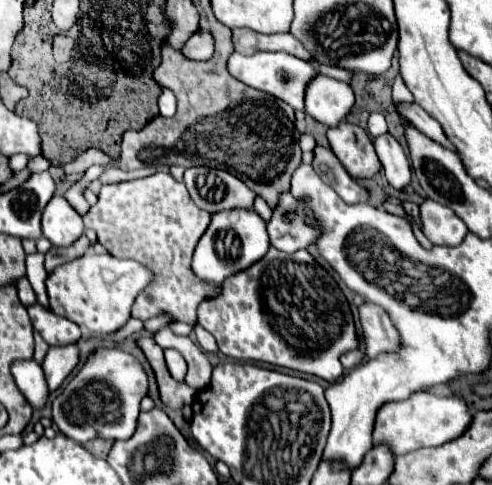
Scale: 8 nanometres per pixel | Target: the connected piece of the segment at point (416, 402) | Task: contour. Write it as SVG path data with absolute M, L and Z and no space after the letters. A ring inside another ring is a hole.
M418 391L402 403L386 403L378 409L378 419L374 423L372 441L374 445L388 445L394 455L404 455L420 447L438 447L446 441L460 437L470 425L470 413L462 399L458 397L438 397L434 393Z

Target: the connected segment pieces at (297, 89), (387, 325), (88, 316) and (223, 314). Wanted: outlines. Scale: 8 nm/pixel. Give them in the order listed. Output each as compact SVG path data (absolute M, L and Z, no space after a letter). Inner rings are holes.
M232 53L228 59L228 73L242 81L244 85L250 85L258 91L270 93L270 79L272 79L272 95L286 101L296 111L304 111L304 97L308 81L316 75L316 71L310 67L310 63L290 55L290 53L254 53L254 55L240 55Z
M372 303L360 305L360 321L362 321L362 333L364 333L368 359L380 353L398 351L402 343L398 329L394 327L390 315L382 311L382 307L372 305Z
M86 251L86 255L56 267L46 279L46 289L50 297L50 309L66 319L72 319L82 329L106 337L122 329L130 319L130 309L138 293L150 283L150 273L142 265L130 259L116 259L112 255L96 255Z
M270 247L266 257L262 257L258 263L250 265L238 275L230 275L230 279L226 279L222 285L220 297L204 301L198 307L198 323L214 335L218 349L226 357L236 361L262 361L296 369L316 375L328 383L338 381L344 373L340 355L358 349L360 345L346 297L342 295L334 277L306 249L296 251L294 255L286 255L276 247Z

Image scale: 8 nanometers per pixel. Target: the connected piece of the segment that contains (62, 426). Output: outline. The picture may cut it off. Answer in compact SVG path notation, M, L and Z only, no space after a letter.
M98 349L82 371L52 401L56 427L78 443L100 439L130 439L136 429L140 401L148 393L148 377L142 365L122 349Z

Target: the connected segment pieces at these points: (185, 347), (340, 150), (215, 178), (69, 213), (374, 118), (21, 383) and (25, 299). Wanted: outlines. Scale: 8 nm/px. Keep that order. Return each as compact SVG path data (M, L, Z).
M166 327L154 333L154 341L162 347L162 349L177 349L182 353L182 357L188 363L188 375L186 375L186 383L194 389L200 389L202 385L208 385L211 380L213 367L206 357L206 353L196 347L187 336L174 335L172 331L168 331Z
M340 123L328 129L328 141L334 155L354 179L370 179L380 171L380 161L374 153L372 141L362 127Z
M200 167L186 169L184 185L192 201L208 211L224 211L234 207L252 207L254 191L226 171L200 171Z
M54 195L42 215L42 235L58 247L72 245L84 233L84 223L78 211L62 197Z
M373 112L370 114L367 129L372 137L377 137L378 135L382 135L388 131L388 126L383 115L379 113Z
M34 359L16 361L12 365L12 375L18 389L24 393L26 401L34 409L44 409L44 405L48 403L50 389L46 387L46 377L42 375L42 367Z
M27 278L17 281L18 297L24 306L30 306L37 302L36 294Z

